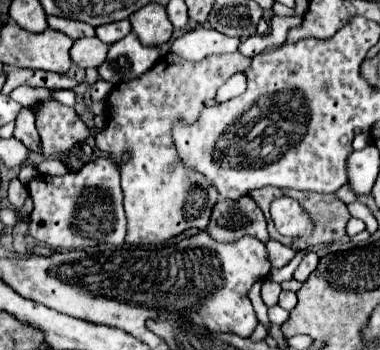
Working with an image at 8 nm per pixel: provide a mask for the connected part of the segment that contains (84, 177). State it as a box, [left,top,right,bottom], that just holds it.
[26,153,128,251]

